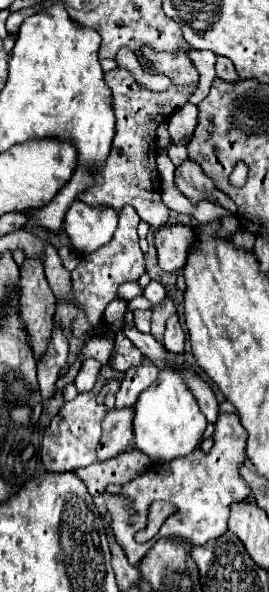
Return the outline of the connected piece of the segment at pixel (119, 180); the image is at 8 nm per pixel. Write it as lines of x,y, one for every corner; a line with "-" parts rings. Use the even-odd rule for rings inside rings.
142,46
142,56
152,64
150,74
164,74
170,78
170,88
164,92
154,92
140,86
132,72
124,68
114,68
106,72
106,84
112,88
114,96
114,112
116,112
116,136
112,142
112,150
98,170
94,184
78,194
78,200
90,206
108,206
114,210
122,210
122,206
130,204
140,212
140,218
160,228
168,222
170,210
162,202
160,194
160,176
156,170
156,128
164,118
170,118
178,108
182,108
188,98
194,94
198,84
198,70
186,54
176,52
156,52
148,46

